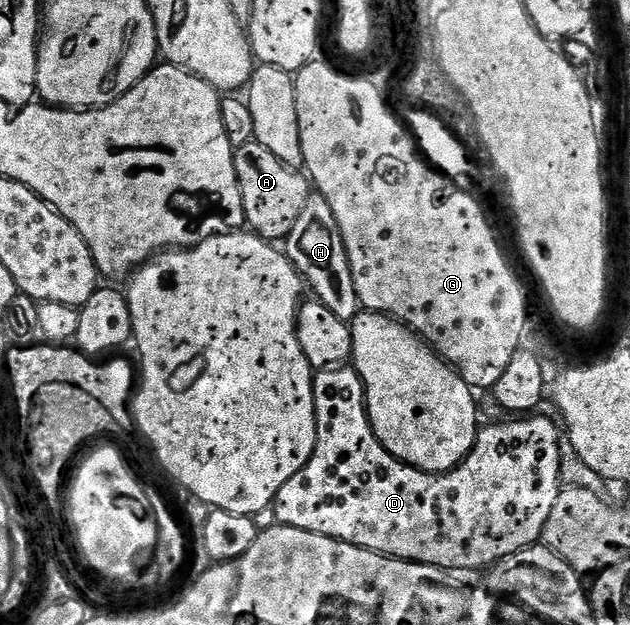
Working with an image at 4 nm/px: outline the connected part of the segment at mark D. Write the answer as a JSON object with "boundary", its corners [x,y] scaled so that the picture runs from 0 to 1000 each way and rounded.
{"boundary":[[[530,587],[498,595],[497,624],[500,626],[500,683],[503,685],[500,722],[494,722],[494,734],[487,734],[487,741],[475,754],[475,760],[456,766],[456,773],[449,773],[449,779],[443,779],[443,792],[430,810],[430,821],[440,826],[435,827],[438,838],[468,843],[475,850],[494,850],[500,856],[529,859],[533,866],[557,869],[571,878],[587,878],[597,885],[606,885],[610,891],[632,891],[637,898],[687,904],[702,914],[711,914],[711,910],[763,910],[762,914],[770,914],[787,898],[805,894],[805,888],[817,888],[817,882],[830,882],[837,875],[854,870],[863,861],[865,838],[868,830],[875,830],[875,818],[881,813],[881,798],[887,798],[894,781],[887,754],[894,693],[883,672],[878,675],[871,667],[833,664],[825,670],[802,670],[808,674],[795,674],[790,680],[776,680],[771,686],[770,682],[759,685],[757,707],[751,712],[751,720],[733,734],[732,742],[722,746],[713,757],[675,757],[668,750],[641,744],[602,709],[586,675],[586,659],[579,643],[579,614],[565,590]]]}

